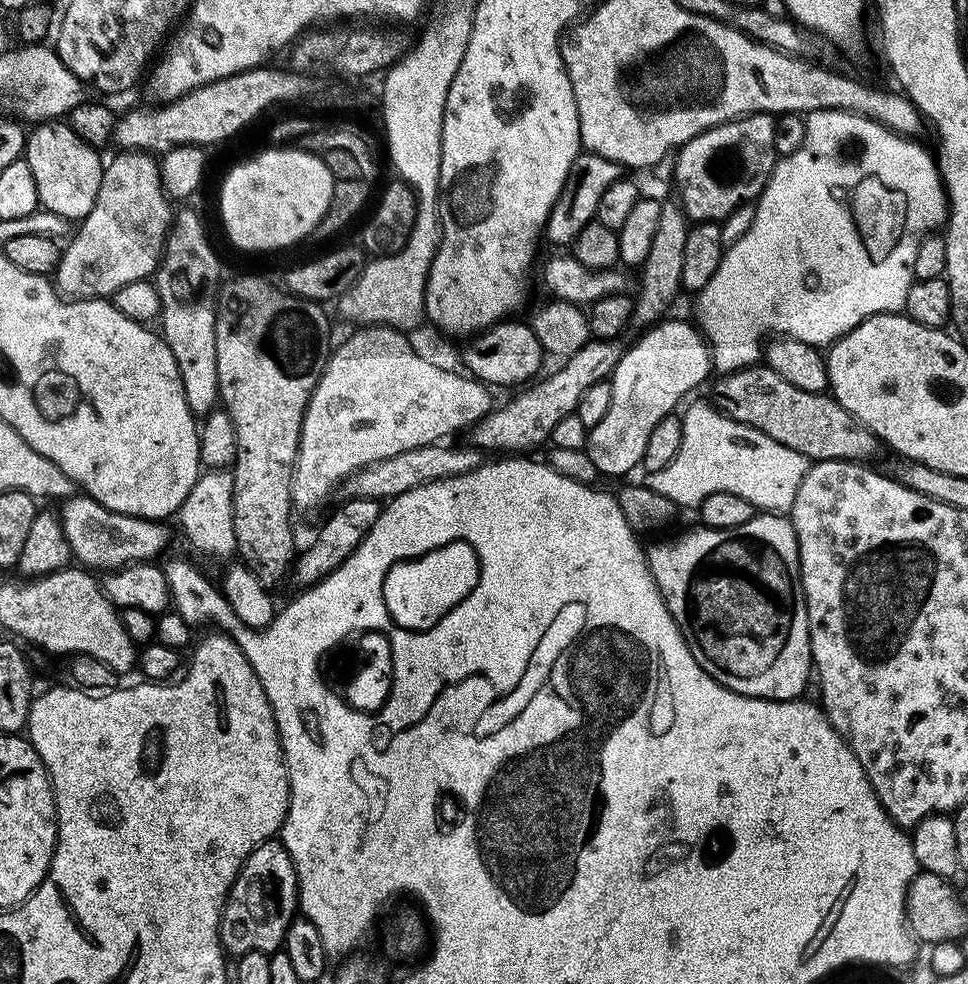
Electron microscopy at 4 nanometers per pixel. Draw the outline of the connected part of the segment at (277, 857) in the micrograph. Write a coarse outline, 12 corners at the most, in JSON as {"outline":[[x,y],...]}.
{"outline":[[279,839],[244,859],[220,916],[229,957],[277,951],[298,912]]}

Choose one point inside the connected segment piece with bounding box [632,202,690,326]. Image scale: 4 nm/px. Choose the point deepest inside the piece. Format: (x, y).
(660, 275)

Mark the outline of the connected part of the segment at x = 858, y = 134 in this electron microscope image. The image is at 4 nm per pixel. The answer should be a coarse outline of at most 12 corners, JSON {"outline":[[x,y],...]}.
{"outline":[[807,113],[698,294],[717,373],[903,313],[933,153]]}

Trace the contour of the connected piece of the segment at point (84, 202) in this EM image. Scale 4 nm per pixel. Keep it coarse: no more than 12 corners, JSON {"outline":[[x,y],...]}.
{"outline":[[66,122],[27,133],[40,208],[73,222],[94,210],[101,153]]}

